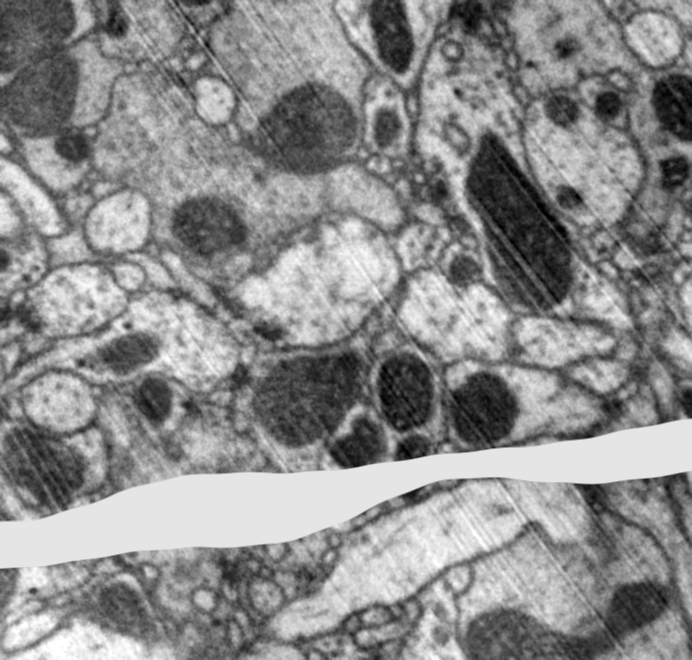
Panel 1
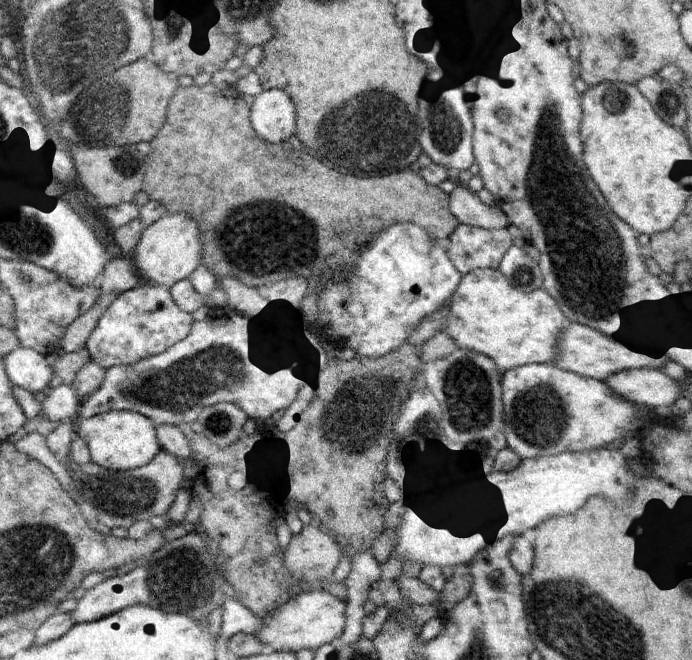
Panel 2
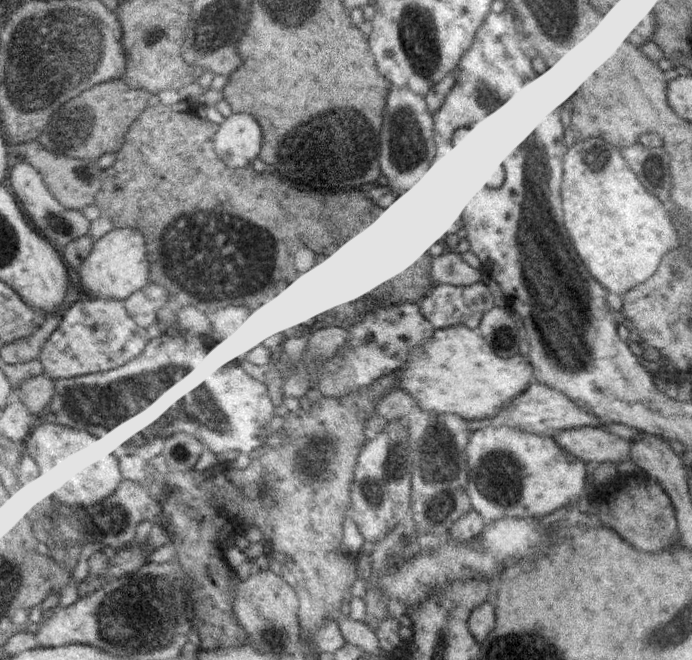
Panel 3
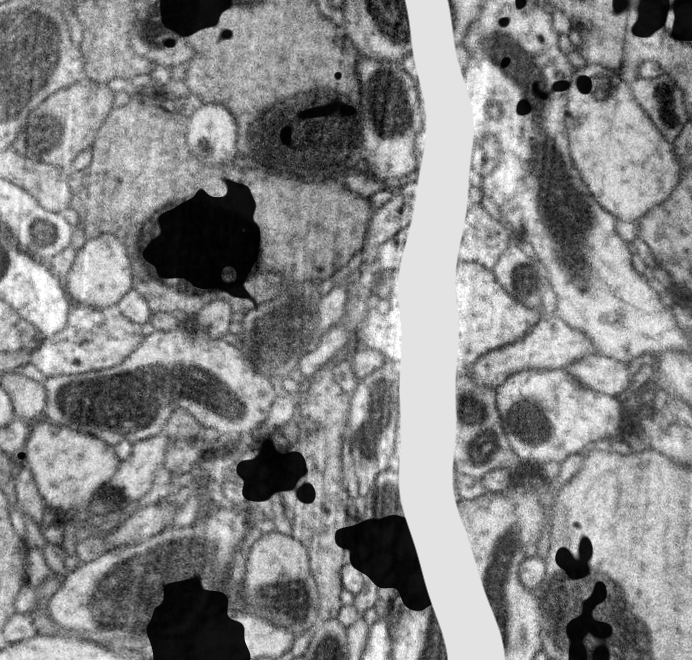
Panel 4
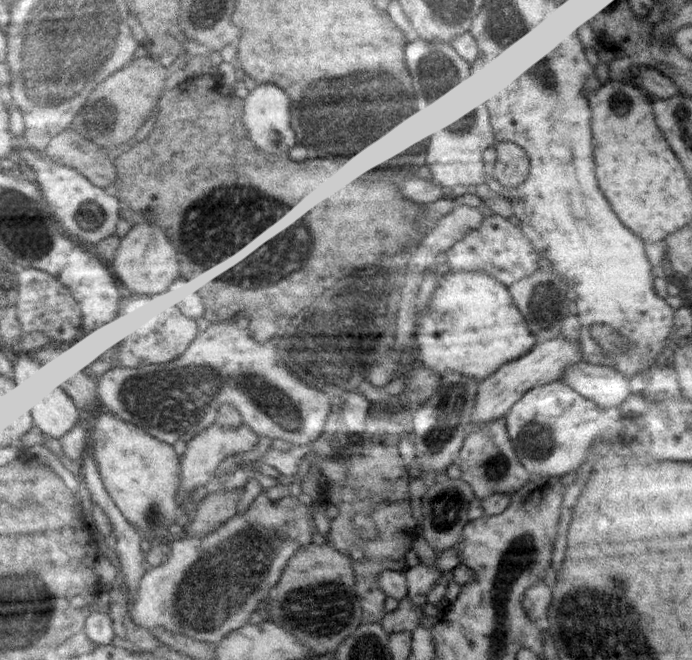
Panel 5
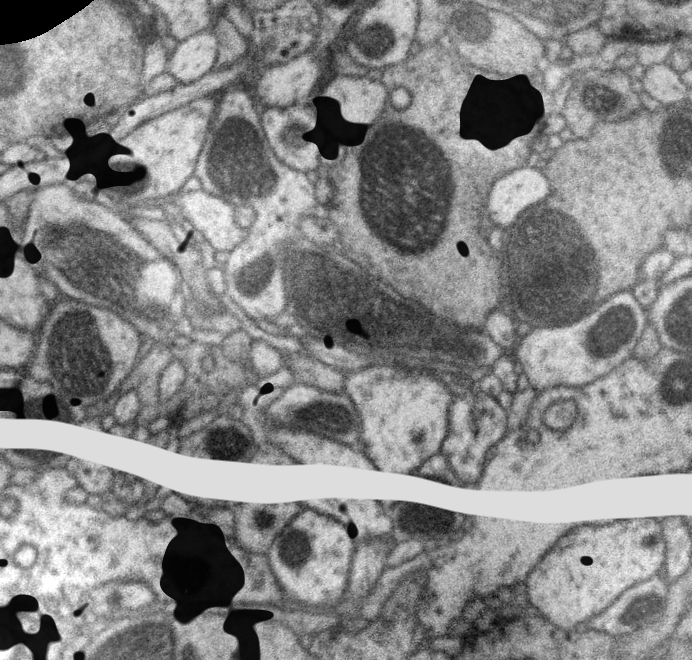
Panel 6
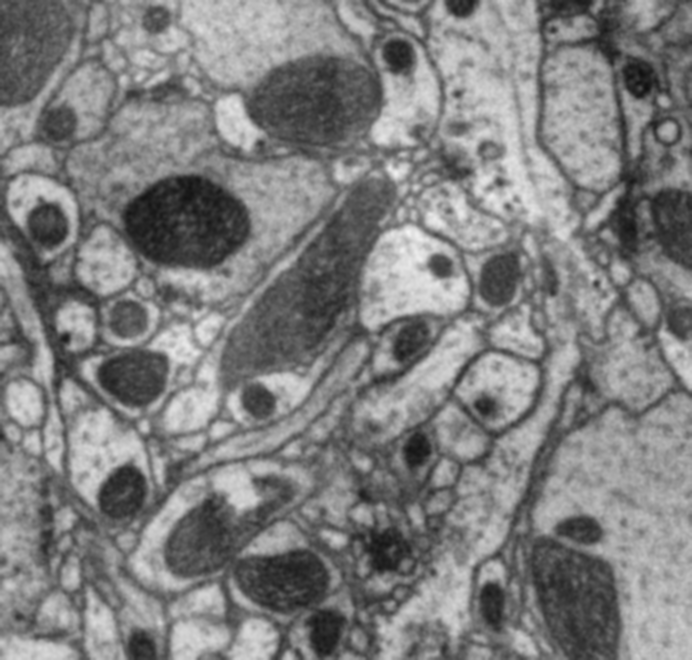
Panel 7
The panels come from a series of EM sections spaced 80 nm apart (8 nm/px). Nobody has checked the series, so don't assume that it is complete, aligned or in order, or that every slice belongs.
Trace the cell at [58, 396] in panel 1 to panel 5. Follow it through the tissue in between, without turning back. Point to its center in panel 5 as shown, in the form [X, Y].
[144, 478]

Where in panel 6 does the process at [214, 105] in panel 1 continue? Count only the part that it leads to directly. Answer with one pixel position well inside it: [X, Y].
[515, 192]

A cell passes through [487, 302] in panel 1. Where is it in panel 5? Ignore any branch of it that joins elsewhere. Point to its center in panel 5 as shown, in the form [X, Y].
[474, 325]

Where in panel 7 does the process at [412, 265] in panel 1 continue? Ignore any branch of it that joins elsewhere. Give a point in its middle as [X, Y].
[447, 210]

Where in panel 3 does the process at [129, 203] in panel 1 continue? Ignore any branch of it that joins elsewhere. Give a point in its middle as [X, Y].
[118, 266]

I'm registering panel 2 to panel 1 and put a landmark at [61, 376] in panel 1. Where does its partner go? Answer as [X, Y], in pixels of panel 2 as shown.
[123, 412]

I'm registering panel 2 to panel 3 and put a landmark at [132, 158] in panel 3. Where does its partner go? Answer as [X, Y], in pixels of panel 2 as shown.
[167, 144]

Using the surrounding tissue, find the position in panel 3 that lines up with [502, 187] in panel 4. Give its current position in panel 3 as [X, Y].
[497, 252]

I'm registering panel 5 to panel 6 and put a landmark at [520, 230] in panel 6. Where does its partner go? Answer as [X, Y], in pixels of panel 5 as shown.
[308, 132]

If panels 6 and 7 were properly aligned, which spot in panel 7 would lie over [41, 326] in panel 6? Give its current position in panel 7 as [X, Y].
[246, 609]

